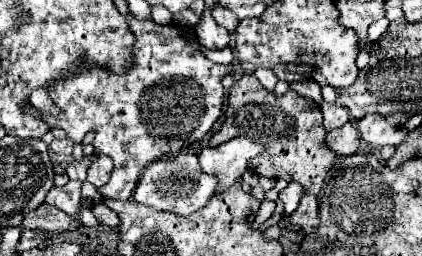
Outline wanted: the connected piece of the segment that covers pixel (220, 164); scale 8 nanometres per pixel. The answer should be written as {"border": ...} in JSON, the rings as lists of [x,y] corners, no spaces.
{"border":[[[238,136],[216,148],[204,148],[198,154],[198,160],[204,174],[212,174],[218,178],[218,186],[214,190],[214,194],[218,196],[248,170],[248,160],[258,156],[260,152],[260,144],[254,144],[246,136]]]}

